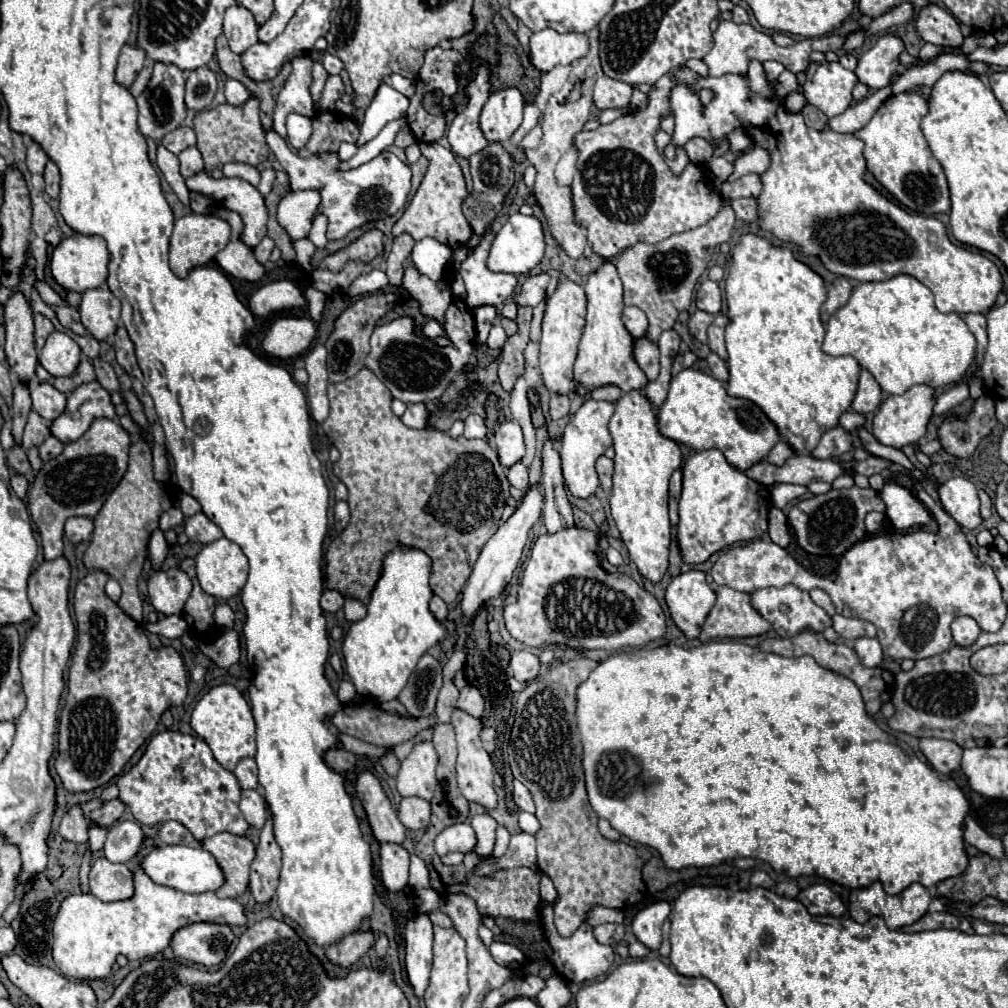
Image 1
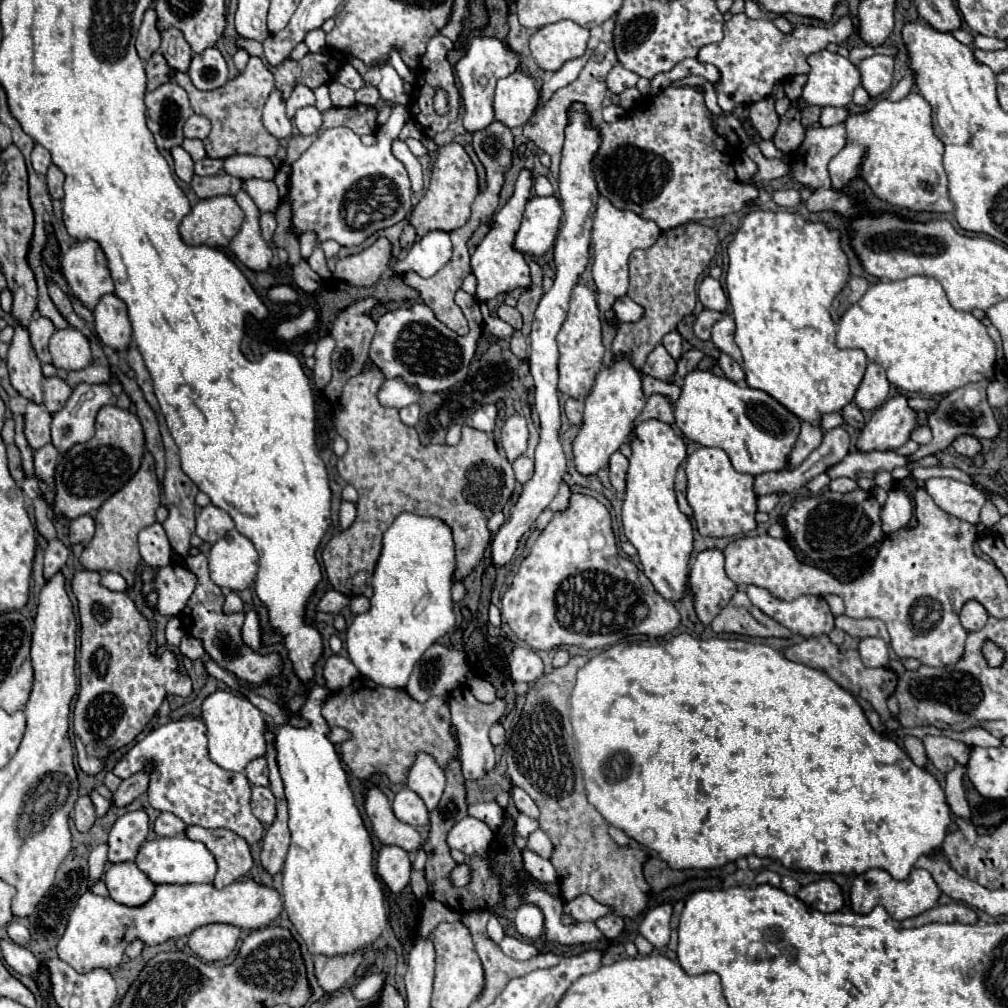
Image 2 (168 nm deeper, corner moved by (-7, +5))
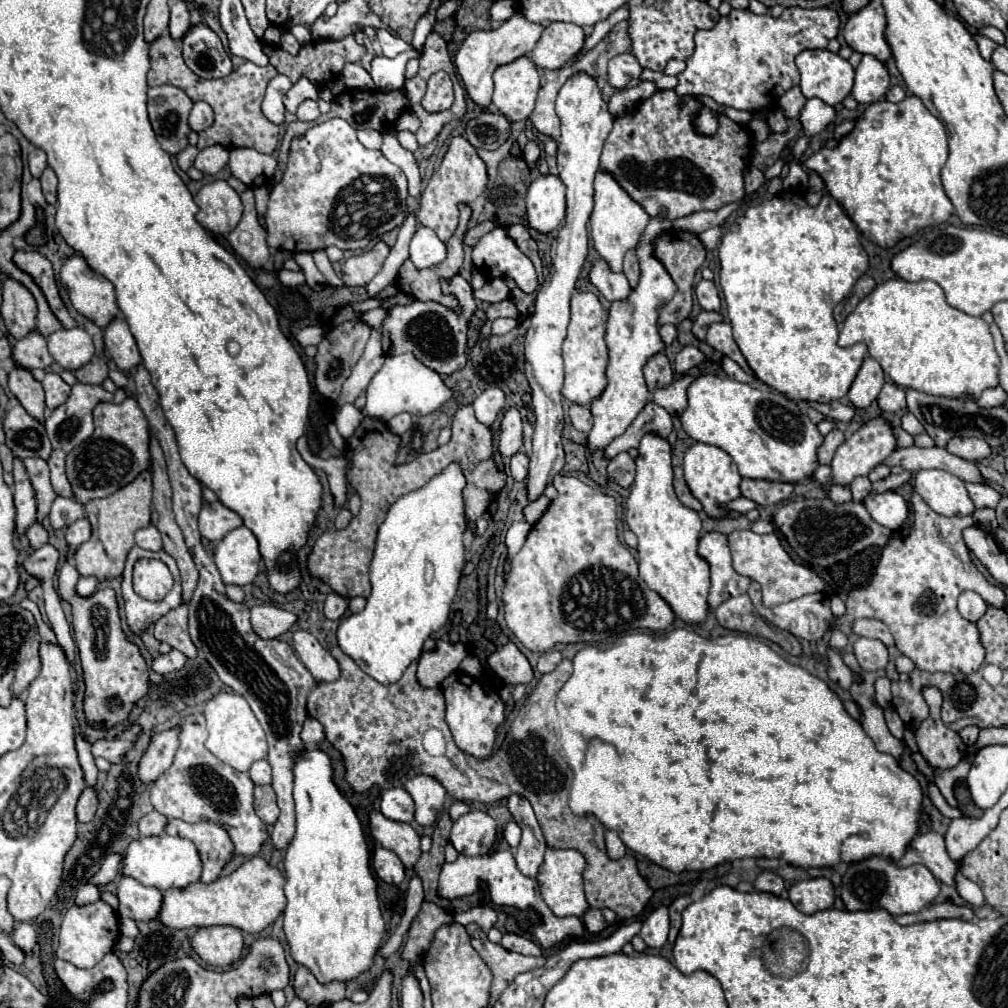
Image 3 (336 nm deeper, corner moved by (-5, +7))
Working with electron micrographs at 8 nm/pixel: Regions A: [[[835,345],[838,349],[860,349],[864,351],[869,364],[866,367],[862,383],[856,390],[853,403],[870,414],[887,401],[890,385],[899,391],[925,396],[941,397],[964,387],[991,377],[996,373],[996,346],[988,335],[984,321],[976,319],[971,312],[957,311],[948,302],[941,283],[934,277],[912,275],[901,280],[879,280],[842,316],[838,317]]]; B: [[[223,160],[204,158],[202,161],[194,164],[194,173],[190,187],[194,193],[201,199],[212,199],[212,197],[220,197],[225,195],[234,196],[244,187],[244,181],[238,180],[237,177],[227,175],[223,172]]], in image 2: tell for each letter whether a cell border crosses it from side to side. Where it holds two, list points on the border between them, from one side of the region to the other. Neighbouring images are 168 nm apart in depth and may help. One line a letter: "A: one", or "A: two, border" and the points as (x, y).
A: two, border (869, 362), (876, 362), (884, 370), (886, 378), (891, 383)
B: two, border (222, 171), (216, 175), (195, 176)

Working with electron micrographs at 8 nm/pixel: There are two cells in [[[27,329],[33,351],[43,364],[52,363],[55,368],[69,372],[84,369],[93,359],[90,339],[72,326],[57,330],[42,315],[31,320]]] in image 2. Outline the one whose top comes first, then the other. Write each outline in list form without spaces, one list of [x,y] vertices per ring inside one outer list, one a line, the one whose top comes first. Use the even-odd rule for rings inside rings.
[[[42,315],[38,319],[31,320],[27,329],[29,339],[33,345],[33,351],[36,351],[37,359],[40,359],[43,364],[51,363],[49,341],[52,338],[52,334],[57,330],[54,323]]]
[[[72,326],[52,334],[49,354],[55,368],[68,372],[84,369],[93,359],[90,339]]]

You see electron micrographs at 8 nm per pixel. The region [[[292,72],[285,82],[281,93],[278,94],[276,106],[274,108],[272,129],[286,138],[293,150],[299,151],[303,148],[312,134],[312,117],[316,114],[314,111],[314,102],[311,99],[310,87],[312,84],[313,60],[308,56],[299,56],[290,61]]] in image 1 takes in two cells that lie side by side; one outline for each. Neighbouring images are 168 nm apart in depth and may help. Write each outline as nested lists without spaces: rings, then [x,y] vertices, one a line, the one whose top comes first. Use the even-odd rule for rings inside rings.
[[[309,55],[299,56],[290,63],[292,72],[281,93],[278,94],[272,124],[272,129],[282,138],[287,137],[286,120],[290,114],[302,114],[308,117],[316,114],[310,93],[313,60],[309,58]]]
[[[292,113],[286,120],[287,137],[290,147],[299,151],[303,148],[312,134],[312,117]]]

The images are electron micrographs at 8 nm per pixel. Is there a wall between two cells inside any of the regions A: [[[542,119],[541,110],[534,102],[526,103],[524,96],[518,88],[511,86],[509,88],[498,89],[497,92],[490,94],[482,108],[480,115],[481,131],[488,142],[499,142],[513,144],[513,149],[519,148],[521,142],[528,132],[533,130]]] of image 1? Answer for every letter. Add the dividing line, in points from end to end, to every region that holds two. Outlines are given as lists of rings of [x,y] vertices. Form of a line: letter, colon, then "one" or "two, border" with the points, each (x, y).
A: two, border (525, 102), (520, 123), (510, 135), (508, 142)

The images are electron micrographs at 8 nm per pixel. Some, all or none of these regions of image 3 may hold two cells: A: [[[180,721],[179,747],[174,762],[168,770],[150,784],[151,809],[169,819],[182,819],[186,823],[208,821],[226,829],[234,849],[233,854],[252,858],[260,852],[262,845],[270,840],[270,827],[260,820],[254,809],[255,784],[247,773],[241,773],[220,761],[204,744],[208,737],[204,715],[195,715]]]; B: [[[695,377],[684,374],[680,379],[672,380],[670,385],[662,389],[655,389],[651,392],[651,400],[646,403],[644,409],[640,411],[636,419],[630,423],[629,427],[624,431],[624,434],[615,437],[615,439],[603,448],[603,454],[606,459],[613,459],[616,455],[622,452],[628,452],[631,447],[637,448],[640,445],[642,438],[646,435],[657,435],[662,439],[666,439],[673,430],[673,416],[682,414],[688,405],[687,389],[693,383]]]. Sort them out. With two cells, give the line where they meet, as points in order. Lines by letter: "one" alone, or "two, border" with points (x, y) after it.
A: one
B: two, border (650, 400), (659, 404), (672, 416)

